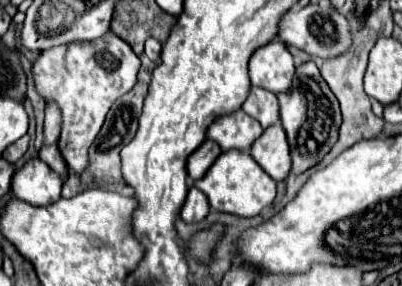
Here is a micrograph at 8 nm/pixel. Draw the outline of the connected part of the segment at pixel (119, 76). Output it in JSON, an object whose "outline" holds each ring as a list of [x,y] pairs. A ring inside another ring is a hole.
{"outline":[[[112,31],[96,41],[76,41],[42,51],[32,65],[34,81],[40,95],[54,99],[62,109],[60,153],[72,173],[84,173],[90,167],[88,149],[102,129],[112,103],[136,85],[140,59],[132,47]]]}

